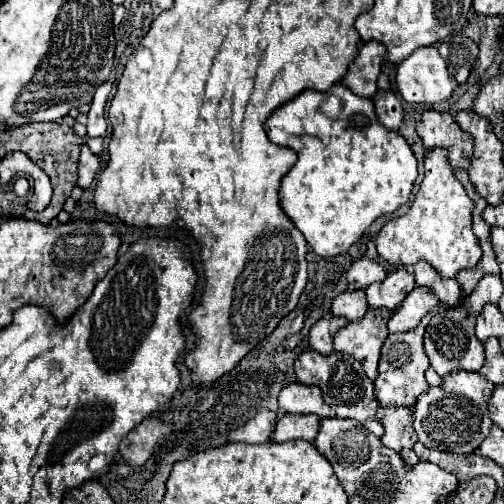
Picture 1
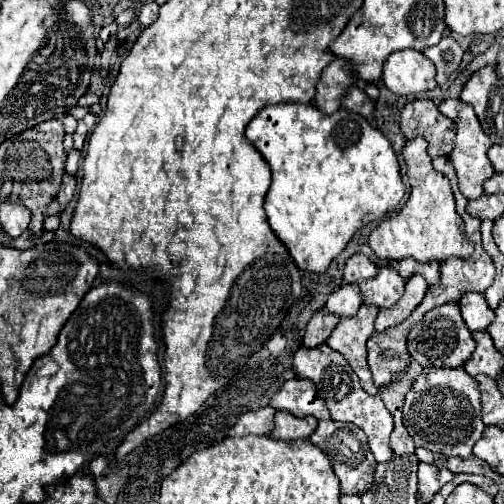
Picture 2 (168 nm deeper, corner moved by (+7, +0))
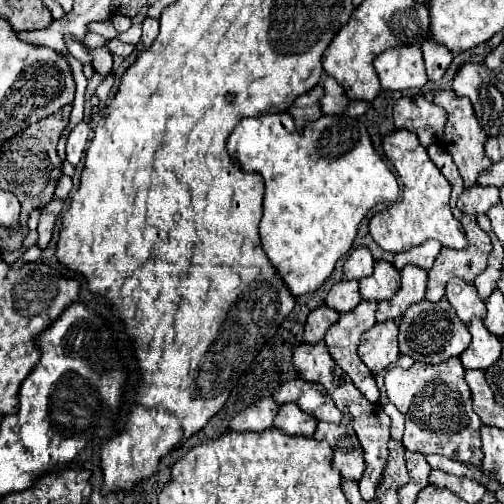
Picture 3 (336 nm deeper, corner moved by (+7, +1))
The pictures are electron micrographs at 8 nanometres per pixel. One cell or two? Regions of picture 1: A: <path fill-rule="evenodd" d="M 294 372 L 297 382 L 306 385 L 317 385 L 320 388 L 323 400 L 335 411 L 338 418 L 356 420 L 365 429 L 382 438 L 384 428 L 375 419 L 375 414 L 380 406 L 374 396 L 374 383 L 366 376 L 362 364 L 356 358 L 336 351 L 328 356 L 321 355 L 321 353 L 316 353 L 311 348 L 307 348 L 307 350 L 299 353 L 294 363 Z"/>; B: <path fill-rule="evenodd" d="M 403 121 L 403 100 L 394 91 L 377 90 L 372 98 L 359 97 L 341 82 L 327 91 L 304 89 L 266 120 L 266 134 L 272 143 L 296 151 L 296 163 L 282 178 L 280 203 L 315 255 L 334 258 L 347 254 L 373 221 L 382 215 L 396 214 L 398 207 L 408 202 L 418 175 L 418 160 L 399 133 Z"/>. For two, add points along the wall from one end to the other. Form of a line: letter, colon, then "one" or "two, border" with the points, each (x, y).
A: one
B: two, border (372, 98), (376, 117), (388, 129), (398, 132)

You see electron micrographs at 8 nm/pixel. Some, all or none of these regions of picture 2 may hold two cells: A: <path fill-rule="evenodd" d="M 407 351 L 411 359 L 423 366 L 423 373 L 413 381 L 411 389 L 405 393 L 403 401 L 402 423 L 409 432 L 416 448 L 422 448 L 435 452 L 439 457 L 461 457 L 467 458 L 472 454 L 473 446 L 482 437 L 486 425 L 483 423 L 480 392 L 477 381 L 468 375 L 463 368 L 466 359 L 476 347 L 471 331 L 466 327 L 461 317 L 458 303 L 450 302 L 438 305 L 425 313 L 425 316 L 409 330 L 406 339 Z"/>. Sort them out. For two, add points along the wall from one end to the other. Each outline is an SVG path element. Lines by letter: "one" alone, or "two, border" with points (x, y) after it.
A: two, border (462, 366), (428, 366), (424, 368)

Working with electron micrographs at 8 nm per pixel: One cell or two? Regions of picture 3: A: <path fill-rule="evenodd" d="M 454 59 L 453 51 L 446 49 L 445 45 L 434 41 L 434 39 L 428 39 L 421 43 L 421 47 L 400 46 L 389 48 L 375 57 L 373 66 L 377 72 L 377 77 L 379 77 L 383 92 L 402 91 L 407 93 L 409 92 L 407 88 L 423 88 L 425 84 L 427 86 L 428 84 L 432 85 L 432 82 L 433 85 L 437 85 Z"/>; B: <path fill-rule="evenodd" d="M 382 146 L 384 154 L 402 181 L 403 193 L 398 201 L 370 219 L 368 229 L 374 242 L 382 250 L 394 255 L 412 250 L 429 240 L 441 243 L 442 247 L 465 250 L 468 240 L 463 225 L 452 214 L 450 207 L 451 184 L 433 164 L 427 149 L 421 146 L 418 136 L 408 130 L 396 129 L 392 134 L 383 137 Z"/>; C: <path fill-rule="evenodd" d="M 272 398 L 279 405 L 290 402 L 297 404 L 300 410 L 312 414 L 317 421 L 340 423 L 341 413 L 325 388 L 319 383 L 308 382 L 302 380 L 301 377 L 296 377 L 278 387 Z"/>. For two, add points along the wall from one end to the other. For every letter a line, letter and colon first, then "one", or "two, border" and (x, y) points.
A: two, border (420, 47), (424, 70), (429, 83)
B: one
C: one

